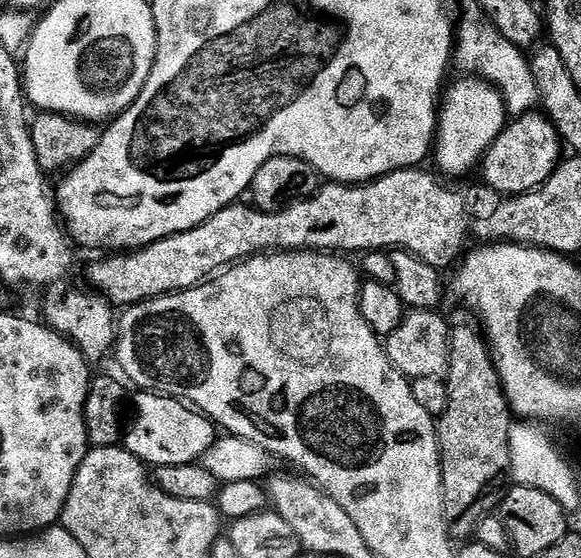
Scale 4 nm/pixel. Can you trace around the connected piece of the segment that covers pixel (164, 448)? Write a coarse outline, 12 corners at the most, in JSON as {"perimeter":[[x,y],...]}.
{"perimeter":[[140,391],[123,448],[149,467],[194,465],[217,426],[178,397]]}

